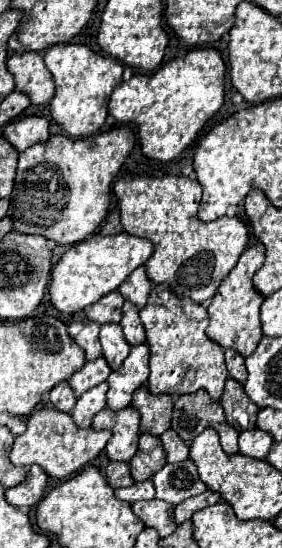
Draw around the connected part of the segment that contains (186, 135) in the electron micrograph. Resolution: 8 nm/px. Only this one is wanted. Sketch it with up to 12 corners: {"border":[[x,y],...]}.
{"border":[[217,49],[117,85],[109,113],[171,161],[225,101]]}

